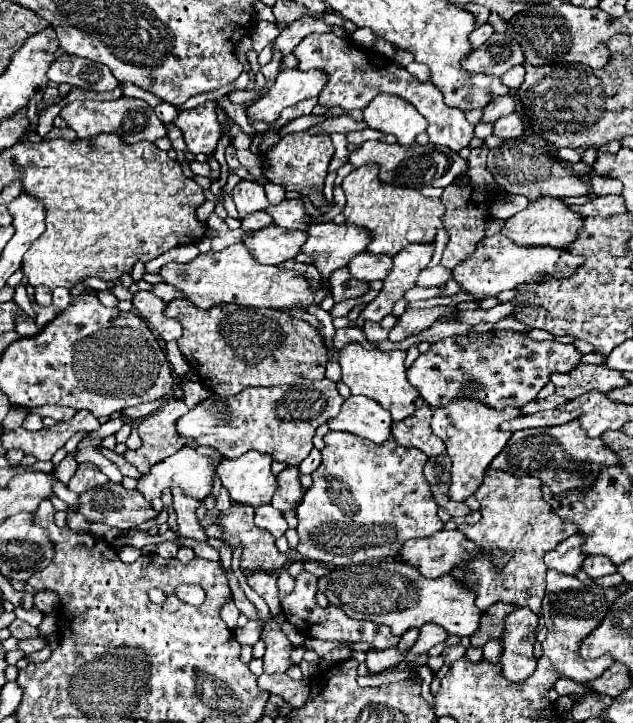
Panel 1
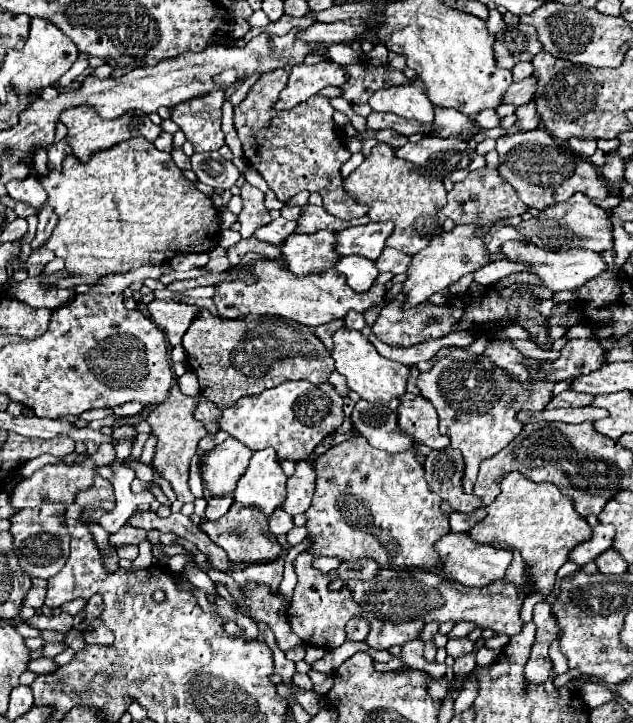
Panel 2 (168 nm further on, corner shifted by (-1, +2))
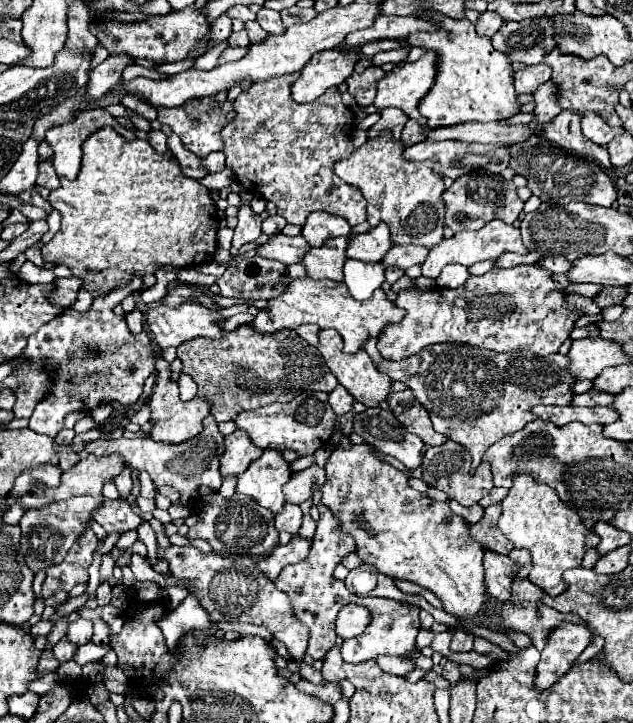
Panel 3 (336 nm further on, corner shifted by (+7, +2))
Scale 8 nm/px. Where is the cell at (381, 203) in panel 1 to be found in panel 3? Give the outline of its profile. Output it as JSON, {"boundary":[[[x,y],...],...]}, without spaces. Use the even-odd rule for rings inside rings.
{"boundary":[[[379,135],[373,139],[367,139],[365,145],[355,149],[347,159],[341,159],[335,163],[335,175],[341,177],[345,183],[355,185],[361,189],[363,197],[367,199],[367,221],[371,227],[377,227],[379,223],[389,225],[391,229],[391,241],[395,245],[425,245],[433,247],[439,241],[443,241],[443,227],[445,227],[445,203],[441,199],[445,185],[443,177],[433,171],[435,161],[409,161],[403,157],[403,141]]]}

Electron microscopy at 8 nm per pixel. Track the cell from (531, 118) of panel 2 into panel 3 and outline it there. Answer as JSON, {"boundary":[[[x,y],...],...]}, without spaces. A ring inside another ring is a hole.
{"boundary":[[[547,81],[545,85],[541,85],[535,93],[533,93],[533,97],[535,97],[535,103],[537,103],[537,107],[535,107],[535,119],[537,119],[537,123],[547,123],[547,121],[551,121],[553,117],[557,117],[563,109],[559,107],[559,89],[557,89],[557,85],[553,83],[553,81]]]}

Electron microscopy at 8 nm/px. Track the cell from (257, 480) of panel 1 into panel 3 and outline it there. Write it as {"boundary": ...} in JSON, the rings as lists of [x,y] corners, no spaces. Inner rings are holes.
{"boundary":[[[265,449],[259,461],[251,463],[251,467],[239,475],[237,493],[251,495],[259,501],[259,505],[271,509],[273,513],[281,513],[285,505],[283,485],[291,479],[293,471],[283,461],[279,451]]]}

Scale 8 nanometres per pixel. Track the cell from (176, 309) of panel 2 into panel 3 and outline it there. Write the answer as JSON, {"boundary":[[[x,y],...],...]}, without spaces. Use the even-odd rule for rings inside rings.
{"boundary":[[[183,303],[177,309],[161,305],[149,309],[147,315],[149,331],[161,349],[179,347],[195,337],[209,337],[217,341],[223,337],[223,329],[219,327],[221,321],[225,321],[223,315],[197,303]]]}

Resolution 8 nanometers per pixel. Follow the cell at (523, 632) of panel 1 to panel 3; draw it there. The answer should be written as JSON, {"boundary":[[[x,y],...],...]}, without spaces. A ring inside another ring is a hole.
{"boundary":[[[563,623],[555,633],[551,633],[545,649],[541,651],[541,661],[537,669],[535,685],[537,689],[549,689],[563,677],[585,647],[593,641],[591,631],[585,625]]]}

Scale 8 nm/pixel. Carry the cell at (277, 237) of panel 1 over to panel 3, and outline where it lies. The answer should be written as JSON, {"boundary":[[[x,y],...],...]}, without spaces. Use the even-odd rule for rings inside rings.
{"boundary":[[[337,237],[327,241],[323,249],[309,249],[307,257],[303,257],[303,265],[309,271],[311,279],[331,279],[343,281],[343,265],[347,261],[347,247],[351,237]]]}

